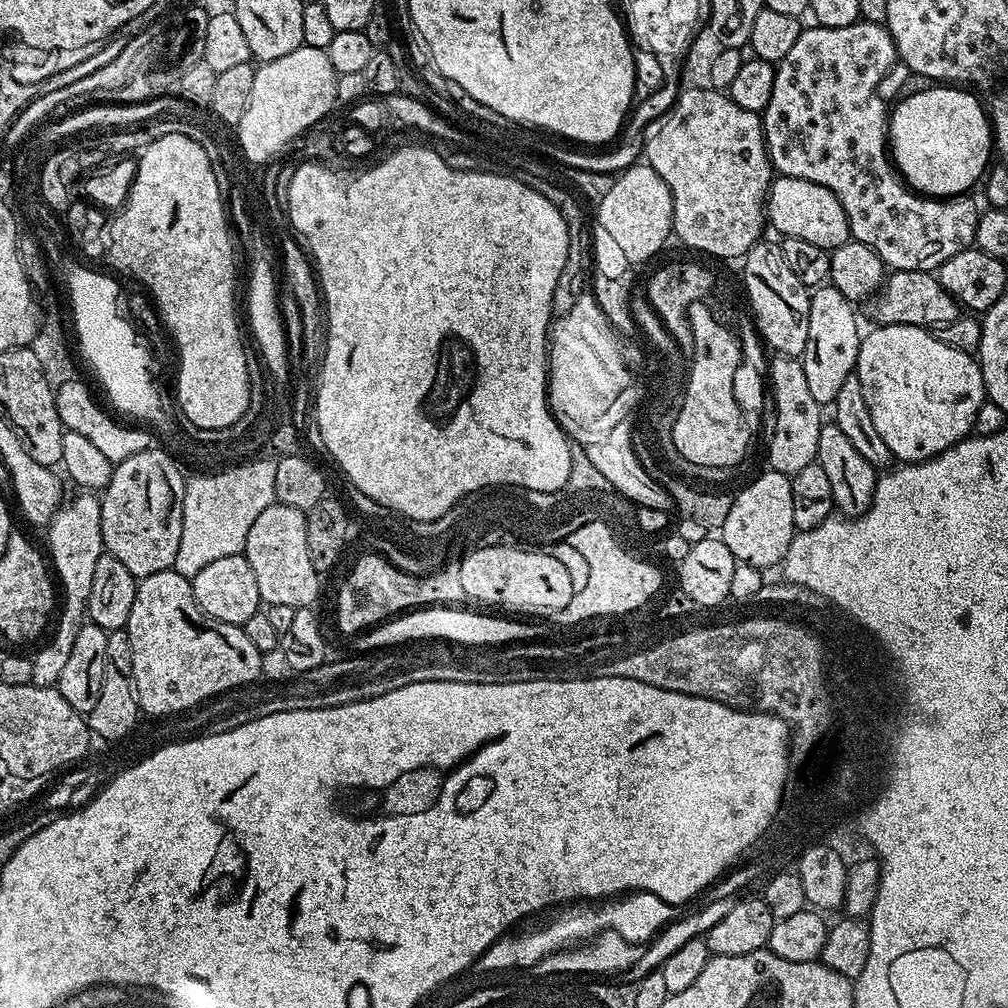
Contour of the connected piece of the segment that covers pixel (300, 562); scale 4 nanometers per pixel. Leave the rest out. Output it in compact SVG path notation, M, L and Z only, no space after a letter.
M274 502L250 526L242 553L254 570L258 594L265 605L312 608L320 596L321 573L315 571L307 546L307 518L301 509Z

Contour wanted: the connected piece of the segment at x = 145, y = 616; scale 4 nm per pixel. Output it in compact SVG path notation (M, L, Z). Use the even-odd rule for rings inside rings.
M174 570L150 574L137 583L126 631L132 651L130 675L136 683L136 700L140 703L141 713L148 715L149 712L152 718L167 718L195 709L221 692L241 688L259 677L256 675L260 672L262 654L254 642L246 638L243 627L210 618L210 614L203 612L194 598L191 579Z

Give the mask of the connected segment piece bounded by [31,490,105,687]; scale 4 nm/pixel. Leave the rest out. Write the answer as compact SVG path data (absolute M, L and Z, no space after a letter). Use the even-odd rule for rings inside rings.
M88 490L81 491L76 495L80 496L69 495L61 503L60 508L52 515L46 528L46 531L48 531L49 549L47 548L47 551L50 553L50 564L58 577L59 587L60 584L64 587L64 596L68 599L64 608L69 613L61 614L60 625L57 626L52 641L31 659L32 683L44 687L53 687L60 681L62 669L70 659L72 637L78 634L78 630L86 622L85 613L88 611L90 586L94 582L94 570L98 566L98 558L105 555L100 496ZM50 551L52 551L52 556Z

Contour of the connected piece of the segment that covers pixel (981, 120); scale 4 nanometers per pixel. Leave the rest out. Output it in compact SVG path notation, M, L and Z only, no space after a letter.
M928 86L921 92L912 92L908 97L895 101L888 122L890 155L894 167L915 191L933 198L956 198L972 183L979 181L989 167L988 155L994 152L994 133L989 113L980 105L980 100L964 86Z

